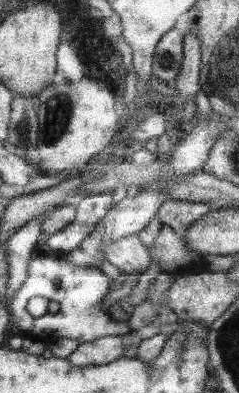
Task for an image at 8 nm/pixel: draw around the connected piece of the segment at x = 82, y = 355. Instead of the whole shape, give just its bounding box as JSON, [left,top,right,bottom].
[65,336,123,368]

